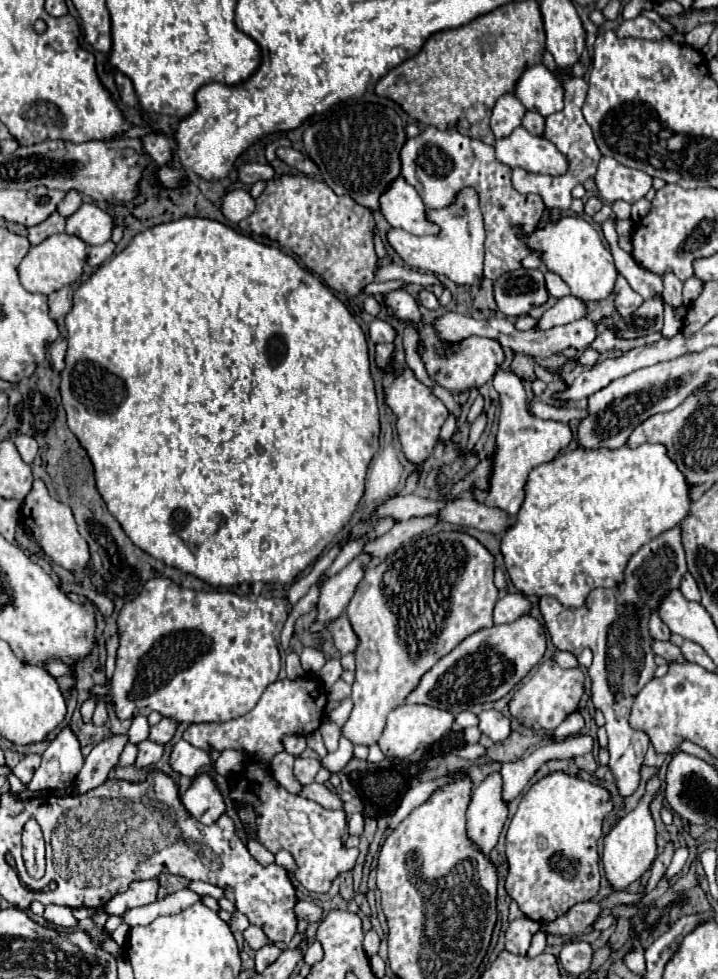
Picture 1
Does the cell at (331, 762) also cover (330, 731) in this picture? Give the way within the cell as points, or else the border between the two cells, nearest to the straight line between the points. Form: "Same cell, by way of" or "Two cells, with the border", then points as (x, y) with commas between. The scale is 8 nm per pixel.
Two cells, with the border (329, 752), (334, 752), (338, 750), (339, 742), (341, 740), (342, 735)

